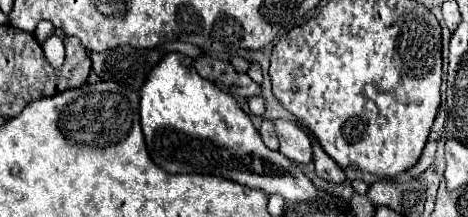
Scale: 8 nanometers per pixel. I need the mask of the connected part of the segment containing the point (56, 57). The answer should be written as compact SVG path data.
M49 36L43 44L41 44L45 58L51 62L53 68L61 68L63 64L63 56L65 56L65 48L63 48L63 40L59 36Z

